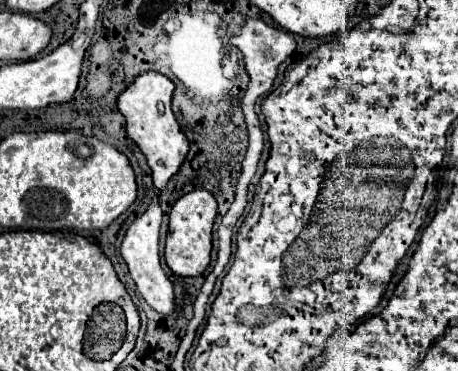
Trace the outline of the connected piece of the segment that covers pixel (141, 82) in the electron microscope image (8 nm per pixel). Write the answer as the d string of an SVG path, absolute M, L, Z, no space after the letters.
M143 72L117 98L117 108L119 108L121 116L125 118L127 134L145 154L149 168L153 170L155 188L159 188L159 190L165 188L167 180L179 170L179 166L189 150L189 142L183 136L177 120L171 112L173 90L175 90L175 86L167 76L163 76L159 72Z

